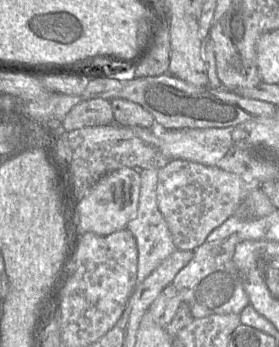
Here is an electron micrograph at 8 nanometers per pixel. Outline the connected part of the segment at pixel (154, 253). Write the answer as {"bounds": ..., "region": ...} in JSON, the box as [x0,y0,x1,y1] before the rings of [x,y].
{"bounds":[126,169,177,283],"region":[[[144,169],[140,172],[140,196],[136,216],[126,228],[133,234],[138,249],[137,283],[142,283],[177,248],[173,243],[167,222],[157,204],[157,180],[159,169]]]}

